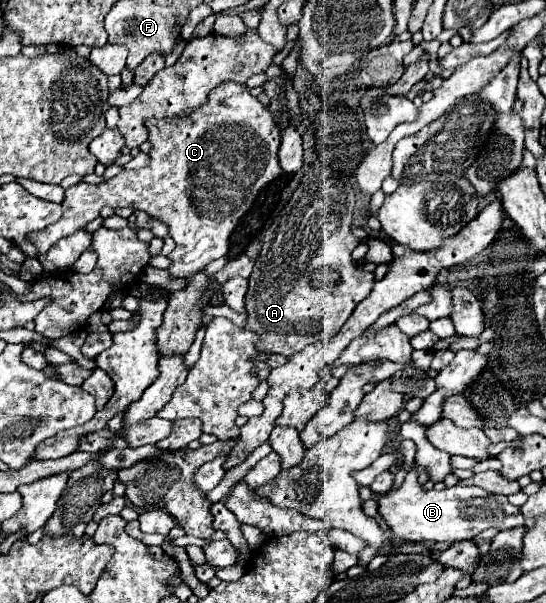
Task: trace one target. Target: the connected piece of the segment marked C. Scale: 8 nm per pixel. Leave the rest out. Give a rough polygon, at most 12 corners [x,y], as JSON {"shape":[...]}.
{"shape":[[232,81],[146,121],[150,165],[66,189],[38,255],[102,207],[170,227],[172,277],[228,253],[282,173],[280,129]]}

